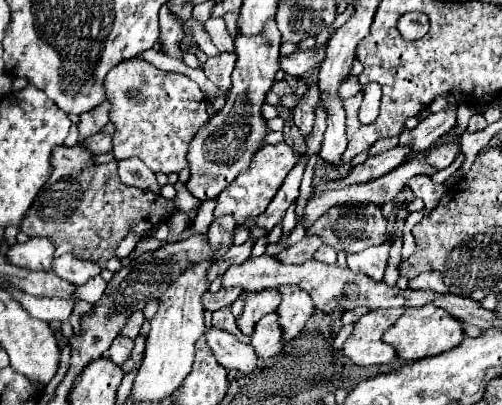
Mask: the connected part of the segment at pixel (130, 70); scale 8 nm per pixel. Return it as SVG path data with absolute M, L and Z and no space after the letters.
M129 59L125 63L119 63L109 71L105 77L105 95L113 103L111 107L111 121L115 123L117 131L113 135L113 153L115 159L127 159L127 157L139 157L151 171L161 173L179 173L187 167L187 149L193 139L193 135L199 131L199 127L209 119L207 115L207 97L199 89L195 81L191 81L183 73L165 73L157 69L155 65L143 61L143 59Z

